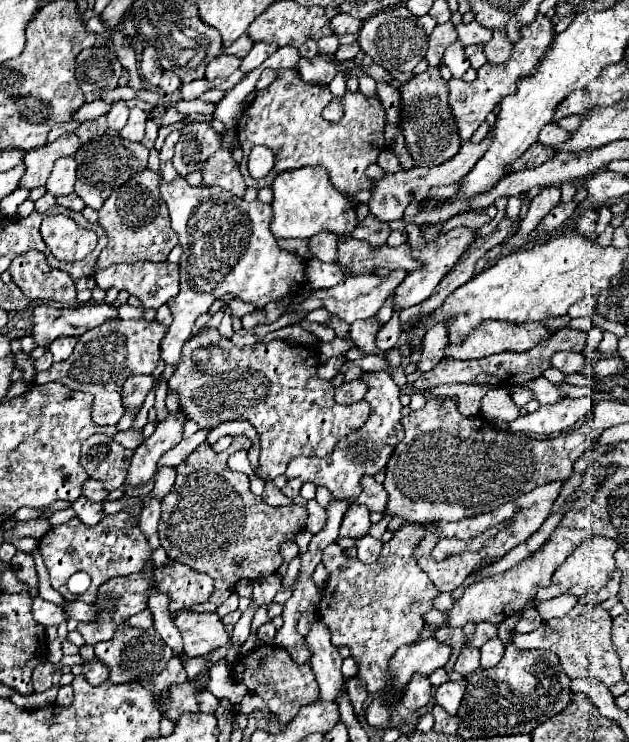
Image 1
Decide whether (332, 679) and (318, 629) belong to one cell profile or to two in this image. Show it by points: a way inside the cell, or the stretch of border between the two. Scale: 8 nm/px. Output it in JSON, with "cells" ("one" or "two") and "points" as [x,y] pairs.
{"cells":"one","points":[[321,654]]}

